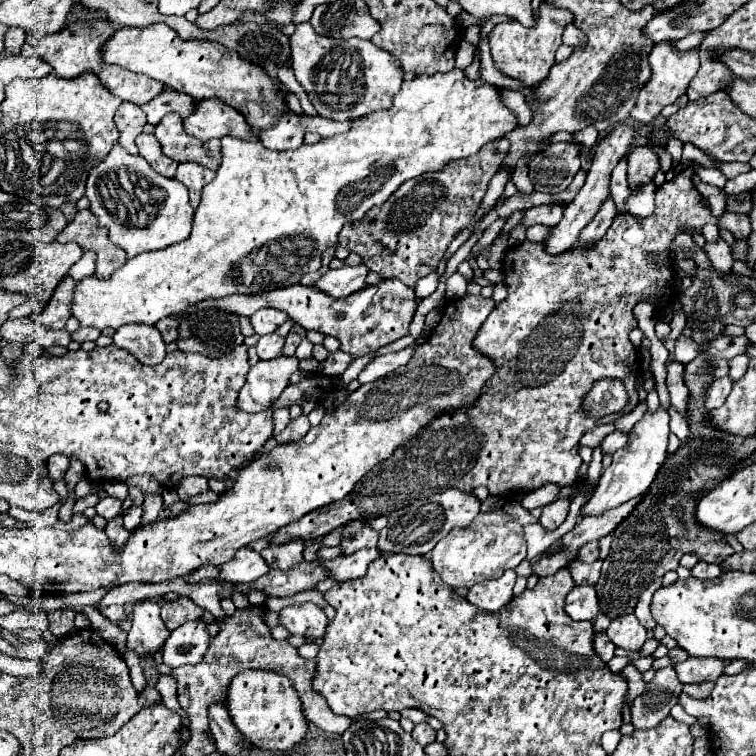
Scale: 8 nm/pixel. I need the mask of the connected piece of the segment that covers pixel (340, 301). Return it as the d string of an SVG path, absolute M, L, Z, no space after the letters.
M384 280L376 286L366 286L346 298L334 298L326 292L320 292L314 286L310 288L288 286L274 292L234 294L220 300L204 300L198 306L192 306L186 312L182 312L180 318L194 310L204 310L204 308L220 308L228 312L238 312L238 316L252 316L260 308L276 308L276 310L286 312L294 322L302 324L306 330L318 330L326 336L338 338L342 344L342 350L358 358L408 334L408 326L416 312L416 294L414 294L414 288L406 288L398 280Z

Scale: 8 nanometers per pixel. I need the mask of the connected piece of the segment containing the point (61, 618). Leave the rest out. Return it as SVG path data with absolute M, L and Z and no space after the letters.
M54 610L48 614L48 620L50 620L50 632L58 638L64 638L72 632L76 632L76 626L74 626L74 618L76 618L76 612L74 610Z

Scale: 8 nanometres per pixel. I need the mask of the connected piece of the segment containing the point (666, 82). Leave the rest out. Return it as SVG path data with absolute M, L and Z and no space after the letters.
M668 40L658 42L648 60L650 60L650 68L652 68L652 80L648 80L648 84L642 88L638 102L634 106L634 112L632 112L632 118L636 118L642 124L652 122L664 106L676 102L682 94L686 94L690 80L696 76L696 72L700 68L700 58L698 58L696 50L678 52L678 50L674 50L672 42L668 42Z

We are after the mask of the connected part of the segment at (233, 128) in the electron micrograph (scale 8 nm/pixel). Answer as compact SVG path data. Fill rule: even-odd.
M218 98L194 102L192 114L184 118L184 128L186 132L190 132L190 136L198 136L200 140L222 138L222 136L256 140L244 116L240 112L234 112L234 108L230 108Z

